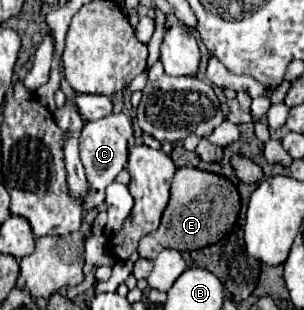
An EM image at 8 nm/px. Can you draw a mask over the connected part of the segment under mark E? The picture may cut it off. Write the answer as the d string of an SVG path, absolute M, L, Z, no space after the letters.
M180 167L172 179L170 203L162 215L162 223L154 233L148 233L138 247L142 259L154 261L166 247L178 251L194 251L220 241L236 225L240 213L240 195L236 187L214 173L200 171L194 167Z

